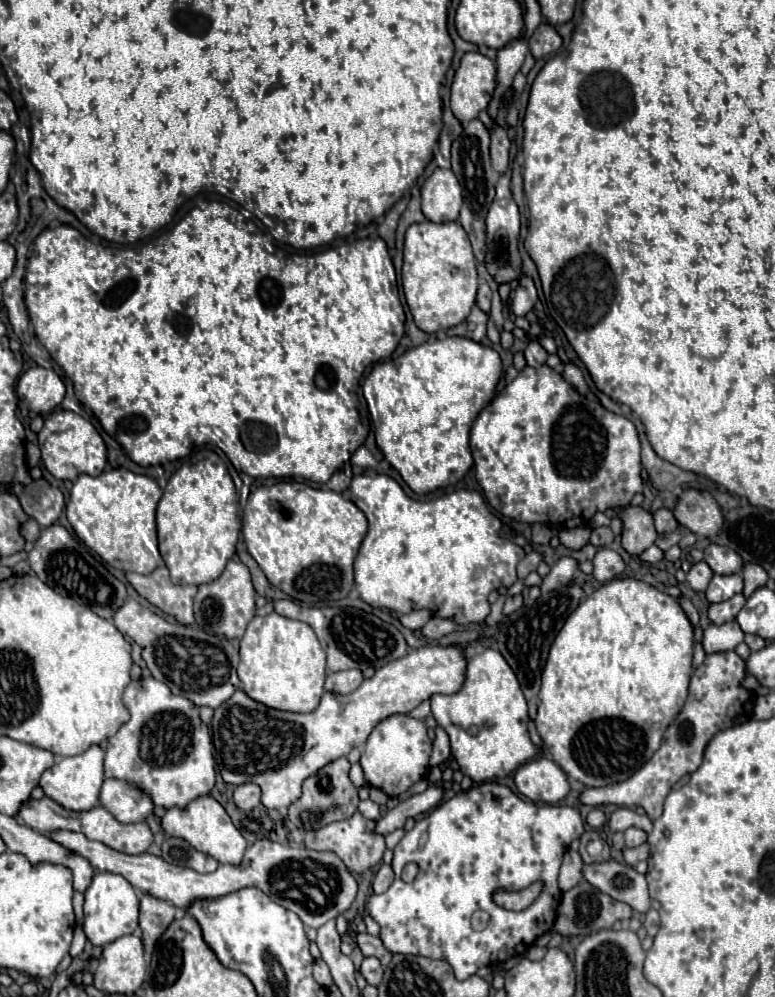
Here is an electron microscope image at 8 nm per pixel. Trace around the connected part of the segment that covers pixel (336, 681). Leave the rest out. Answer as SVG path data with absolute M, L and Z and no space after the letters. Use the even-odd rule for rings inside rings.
M359 669L329 673L327 679L325 679L325 689L337 691L337 693L349 693L349 691L355 691L361 685L361 679L363 679L363 675L361 675Z

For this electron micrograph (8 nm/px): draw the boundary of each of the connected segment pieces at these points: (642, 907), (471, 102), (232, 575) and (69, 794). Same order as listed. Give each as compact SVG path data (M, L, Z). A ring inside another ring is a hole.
M615 859L583 865L583 877L601 893L629 903L637 913L647 913L651 907L645 875Z
M477 51L463 55L451 85L451 111L461 123L475 119L489 105L495 73L497 67L489 57Z
M231 559L221 577L217 577L211 583L199 585L193 611L195 611L195 621L203 631L209 631L211 635L223 635L227 639L235 637L241 639L247 623L255 617L255 589L251 583L249 569L241 561Z
M91 745L87 751L71 757L61 757L51 769L47 769L41 777L41 787L47 797L73 811L87 811L99 803L99 789L105 779L103 775L103 757L105 751L99 745Z

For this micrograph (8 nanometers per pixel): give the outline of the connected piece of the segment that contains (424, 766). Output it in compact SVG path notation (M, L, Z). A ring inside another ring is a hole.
M391 715L383 719L369 735L363 755L361 767L365 771L365 779L371 787L385 791L389 797L397 797L405 793L413 783L423 779L429 771L429 755L431 755L431 739L427 735L427 727L423 721L413 719L409 715Z

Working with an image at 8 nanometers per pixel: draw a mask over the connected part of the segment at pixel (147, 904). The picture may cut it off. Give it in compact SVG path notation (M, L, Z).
M145 895L141 899L141 915L139 915L139 927L143 931L143 945L147 953L153 951L153 943L157 943L161 931L169 927L169 923L175 919L175 907L163 899Z

